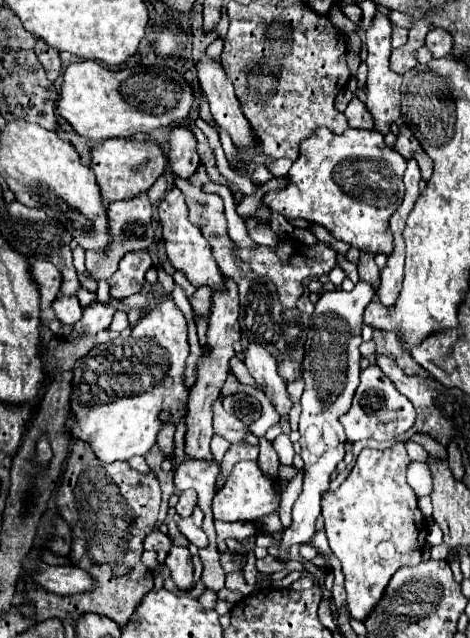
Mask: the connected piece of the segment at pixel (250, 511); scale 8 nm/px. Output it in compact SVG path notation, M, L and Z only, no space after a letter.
M240 461L234 465L232 475L224 483L224 487L216 493L212 511L218 521L258 521L262 515L270 513L276 503L274 503L274 481L268 479L256 461Z

